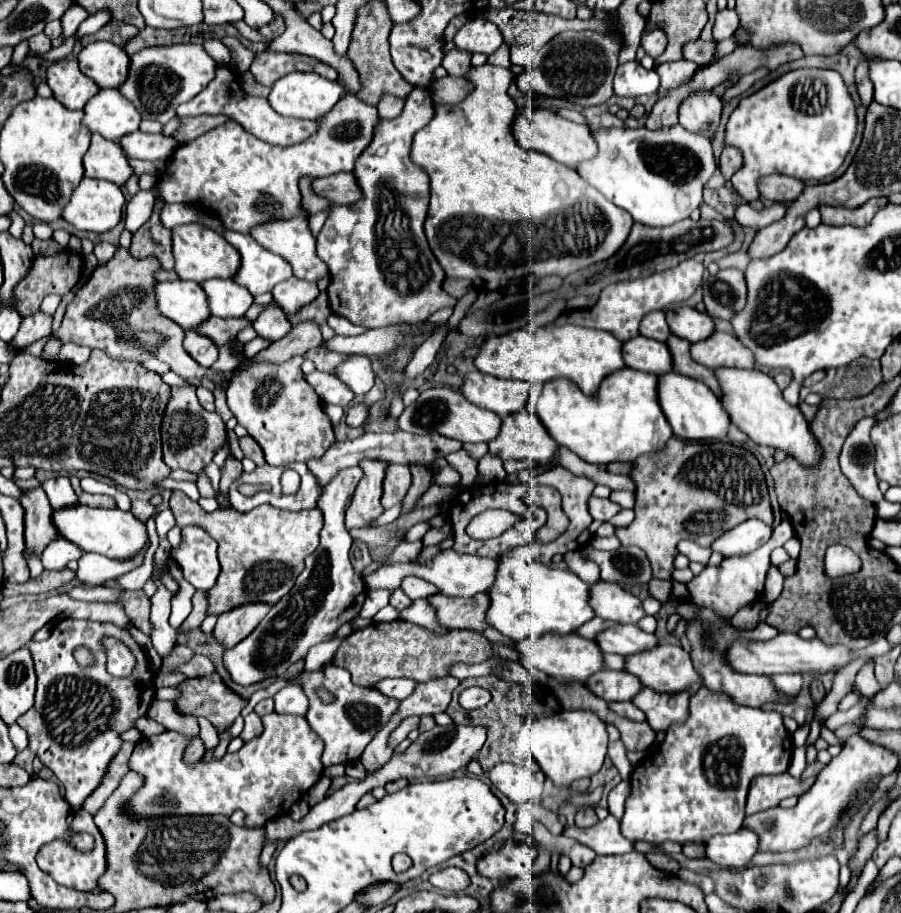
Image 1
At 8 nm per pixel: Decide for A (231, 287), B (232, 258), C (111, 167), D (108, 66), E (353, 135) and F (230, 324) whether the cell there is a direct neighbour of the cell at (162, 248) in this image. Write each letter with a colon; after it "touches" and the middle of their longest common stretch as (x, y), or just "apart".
A: apart
B: touches (171, 241)
C: apart
D: apart
E: touches (152, 213)
F: apart

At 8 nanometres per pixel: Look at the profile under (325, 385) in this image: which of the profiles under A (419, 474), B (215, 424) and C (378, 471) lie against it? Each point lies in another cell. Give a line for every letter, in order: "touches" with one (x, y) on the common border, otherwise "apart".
A: apart
B: apart
C: apart

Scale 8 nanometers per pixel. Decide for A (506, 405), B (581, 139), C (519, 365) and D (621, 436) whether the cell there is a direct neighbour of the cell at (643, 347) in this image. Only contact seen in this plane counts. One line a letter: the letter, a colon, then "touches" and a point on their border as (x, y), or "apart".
A: apart
B: apart
C: touches (621, 355)
D: touches (641, 371)

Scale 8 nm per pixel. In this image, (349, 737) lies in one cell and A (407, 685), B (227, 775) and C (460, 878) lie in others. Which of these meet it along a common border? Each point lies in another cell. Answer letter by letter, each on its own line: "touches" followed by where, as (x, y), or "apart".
A: touches (385, 694)
B: touches (320, 738)
C: apart

